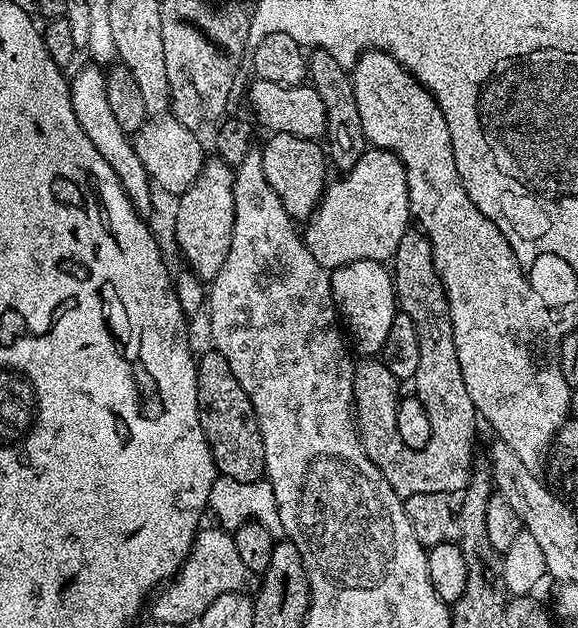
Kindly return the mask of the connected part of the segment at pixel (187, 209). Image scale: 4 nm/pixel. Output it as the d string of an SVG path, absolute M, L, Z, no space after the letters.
M207 158L202 164L196 181L177 196L178 212L174 215L174 239L186 258L185 266L194 271L199 279L212 281L228 257L232 245L232 227L236 217L234 204L235 168L224 159Z

